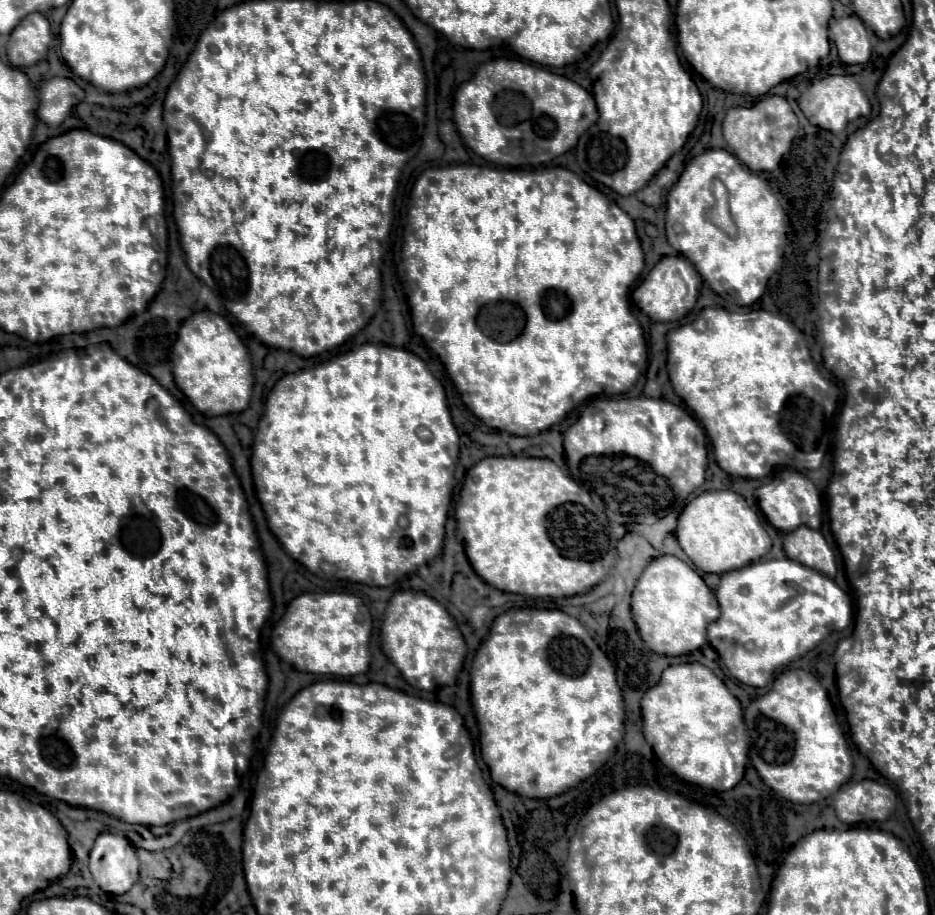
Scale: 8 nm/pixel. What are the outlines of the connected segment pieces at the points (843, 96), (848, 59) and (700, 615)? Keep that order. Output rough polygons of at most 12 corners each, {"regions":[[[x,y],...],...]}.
{"regions":[[[852,75],[814,83],[798,105],[820,129],[840,133],[870,115]],[[856,15],[830,23],[830,39],[846,65],[866,63],[872,45]],[[662,555],[632,591],[654,653],[706,645],[716,595],[690,565]]]}

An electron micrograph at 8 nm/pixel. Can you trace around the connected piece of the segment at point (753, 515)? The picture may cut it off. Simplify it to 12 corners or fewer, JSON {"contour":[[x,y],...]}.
{"contour":[[706,491],[676,539],[704,573],[764,557],[772,541],[734,491]]}

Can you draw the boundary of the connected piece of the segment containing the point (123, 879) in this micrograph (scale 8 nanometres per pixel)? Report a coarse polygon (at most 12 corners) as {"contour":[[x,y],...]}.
{"contour":[[98,835],[90,851],[96,885],[124,895],[138,881],[136,849]]}

